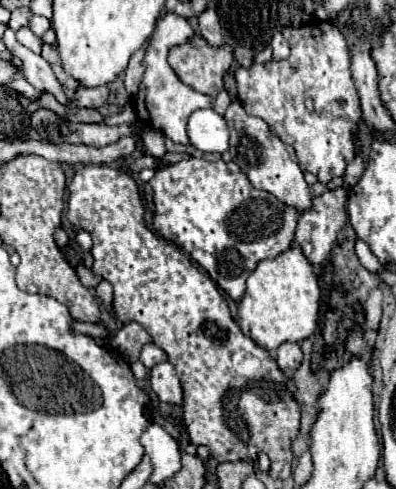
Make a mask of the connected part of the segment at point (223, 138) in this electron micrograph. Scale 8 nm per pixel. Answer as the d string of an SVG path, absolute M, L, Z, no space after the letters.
M198 109L188 119L190 145L202 153L224 153L228 149L226 119L214 109Z

